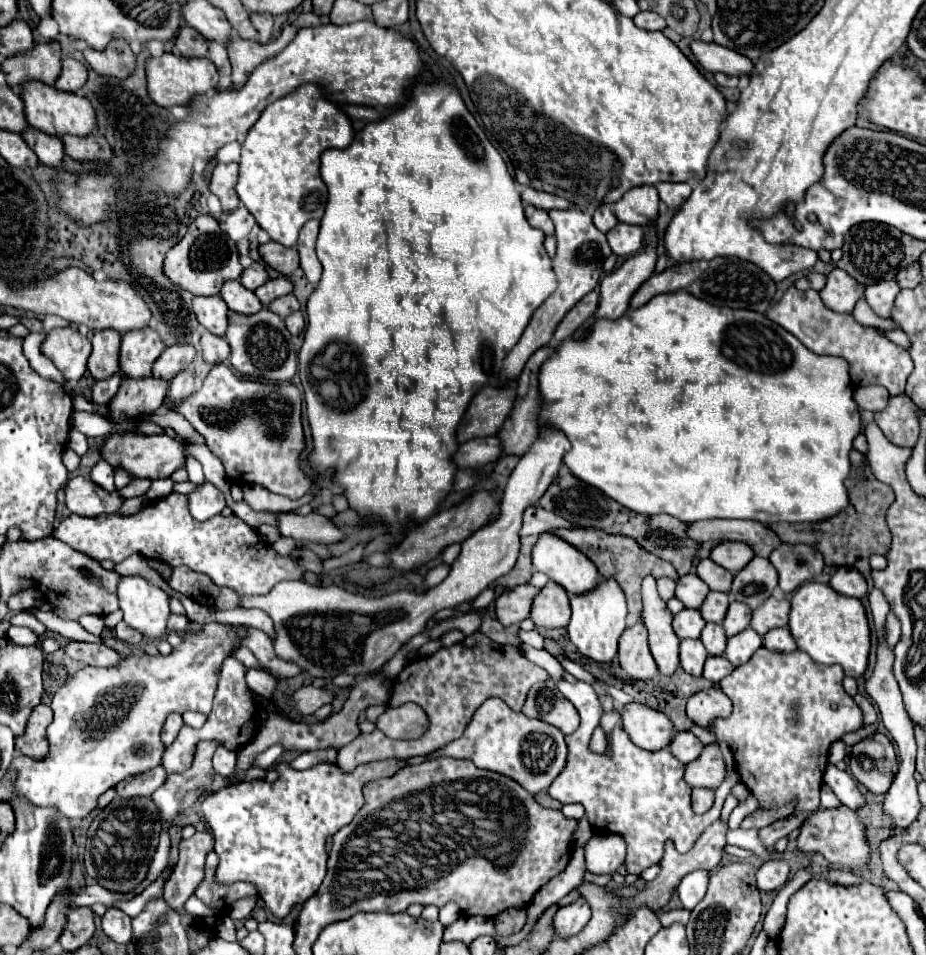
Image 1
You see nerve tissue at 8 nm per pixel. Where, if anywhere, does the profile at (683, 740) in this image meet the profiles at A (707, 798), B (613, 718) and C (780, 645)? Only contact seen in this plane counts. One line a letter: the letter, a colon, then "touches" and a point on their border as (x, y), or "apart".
A: apart
B: apart
C: apart

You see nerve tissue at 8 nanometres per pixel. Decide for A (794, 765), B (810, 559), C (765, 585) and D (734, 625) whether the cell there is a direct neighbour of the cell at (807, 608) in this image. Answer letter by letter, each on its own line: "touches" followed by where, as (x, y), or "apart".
A: touches (822, 663)
B: touches (804, 583)
C: apart
D: apart

